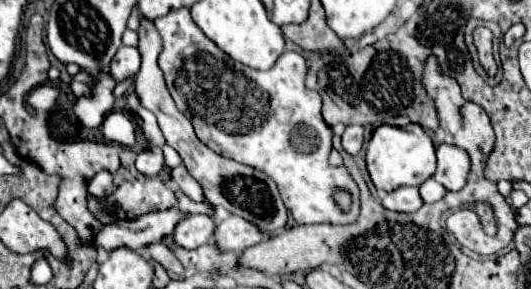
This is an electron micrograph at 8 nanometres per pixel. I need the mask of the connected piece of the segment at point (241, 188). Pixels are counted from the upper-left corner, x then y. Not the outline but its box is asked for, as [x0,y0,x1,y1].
[134,18,288,236]

